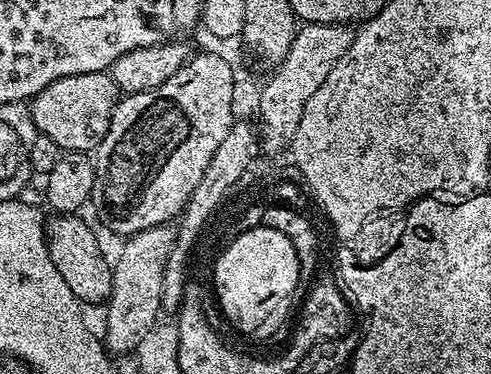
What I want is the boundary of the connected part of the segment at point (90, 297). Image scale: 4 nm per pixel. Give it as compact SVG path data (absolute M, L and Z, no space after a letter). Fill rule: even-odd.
M62 214L47 223L46 235L50 259L58 273L69 284L71 292L80 304L86 302L107 303L112 291L112 266L104 259L96 234L76 214Z

